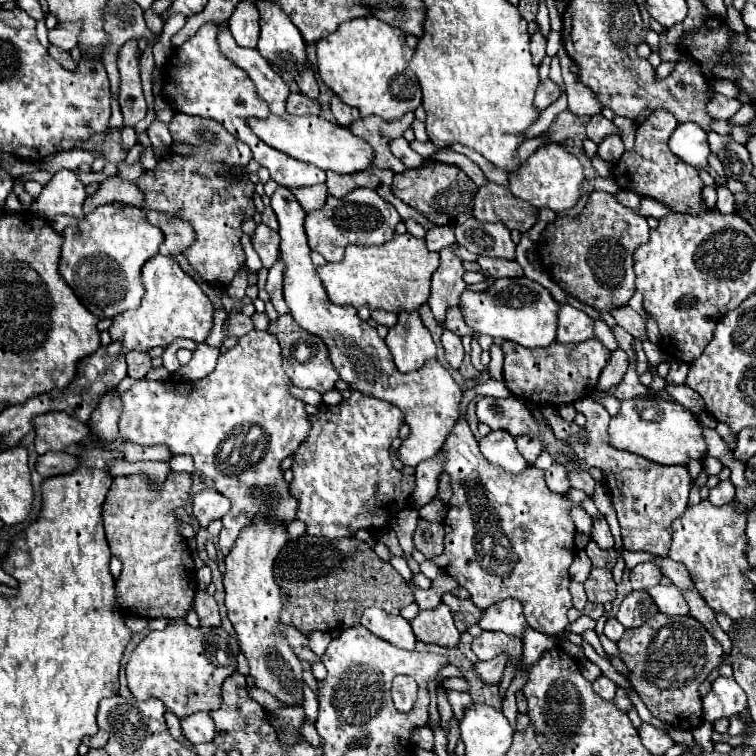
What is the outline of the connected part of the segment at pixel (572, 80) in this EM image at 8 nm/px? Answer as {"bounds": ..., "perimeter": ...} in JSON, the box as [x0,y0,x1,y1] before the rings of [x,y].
{"bounds":[558,48,600,116],"perimeter":[[[564,48],[558,50],[558,56],[560,56],[562,76],[564,76],[564,84],[566,84],[568,110],[576,116],[594,116],[594,114],[598,114],[600,104],[596,104],[596,96],[592,96],[592,92],[578,82],[578,76],[568,70],[572,66],[572,60],[564,52]]]}

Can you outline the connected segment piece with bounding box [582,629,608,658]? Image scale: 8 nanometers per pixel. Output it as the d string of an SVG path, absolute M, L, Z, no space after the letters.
M592 629L586 630L585 633L582 634L582 637L585 641L587 641L594 650L602 657L608 658L608 655L604 651L601 642L595 633L595 631Z

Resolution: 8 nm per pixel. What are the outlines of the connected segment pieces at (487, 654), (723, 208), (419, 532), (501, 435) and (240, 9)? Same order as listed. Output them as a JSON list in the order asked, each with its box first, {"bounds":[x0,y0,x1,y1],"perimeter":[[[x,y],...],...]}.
[{"bounds":[472,632,522,660],"perimeter":[[[482,632],[478,638],[474,638],[472,650],[478,660],[490,660],[498,652],[506,652],[508,658],[512,658],[522,654],[522,640],[504,632]]]},{"bounds":[718,186,736,214],"perimeter":[[[720,186],[720,194],[718,194],[718,210],[722,214],[736,214],[734,208],[734,196],[726,186]]]},{"bounds":[414,520,444,558],"perimeter":[[[420,520],[414,532],[414,546],[426,558],[438,556],[444,550],[444,526],[440,522]]]},{"bounds":[480,430,524,472],"perimeter":[[[504,430],[490,432],[488,436],[484,436],[480,440],[480,452],[484,454],[484,458],[490,464],[494,464],[506,472],[508,472],[508,460],[524,460],[516,448],[514,438],[508,436],[508,432],[504,432]]]},{"bounds":[228,2,258,48],"perimeter":[[[240,2],[228,20],[230,32],[238,46],[256,48],[258,42],[258,10],[252,2]]]}]

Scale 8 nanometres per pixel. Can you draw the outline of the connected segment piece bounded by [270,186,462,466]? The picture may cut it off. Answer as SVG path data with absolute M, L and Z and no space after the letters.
M278 186L270 196L270 206L280 222L280 252L286 262L284 272L284 300L292 312L292 318L308 332L326 340L330 350L330 360L334 368L340 372L340 378L360 392L368 392L376 398L390 400L400 406L404 412L404 420L410 426L412 434L402 442L398 450L398 458L406 466L418 466L422 460L436 456L442 450L442 444L452 430L454 422L460 416L462 390L452 380L450 372L438 362L430 360L422 370L412 374L402 374L396 370L392 354L388 346L378 336L376 328L366 321L360 320L356 308L352 306L336 306L330 304L320 278L314 272L314 264L310 260L310 248L304 234L304 210L298 204L292 190Z

